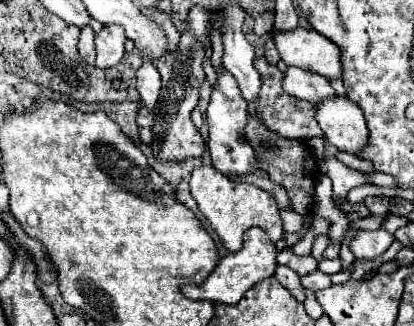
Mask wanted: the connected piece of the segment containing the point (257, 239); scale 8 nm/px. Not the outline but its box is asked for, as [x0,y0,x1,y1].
[180,228,278,306]

